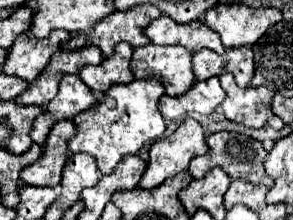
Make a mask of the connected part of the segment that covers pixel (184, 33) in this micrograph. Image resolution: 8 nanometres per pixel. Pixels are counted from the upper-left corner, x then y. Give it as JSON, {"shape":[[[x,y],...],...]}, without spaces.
{"shape":[[[159,16],[145,28],[145,34],[153,44],[159,46],[185,46],[191,52],[209,48],[217,54],[225,54],[219,34],[209,30],[209,26],[205,26],[203,20],[177,24],[169,16]]]}

